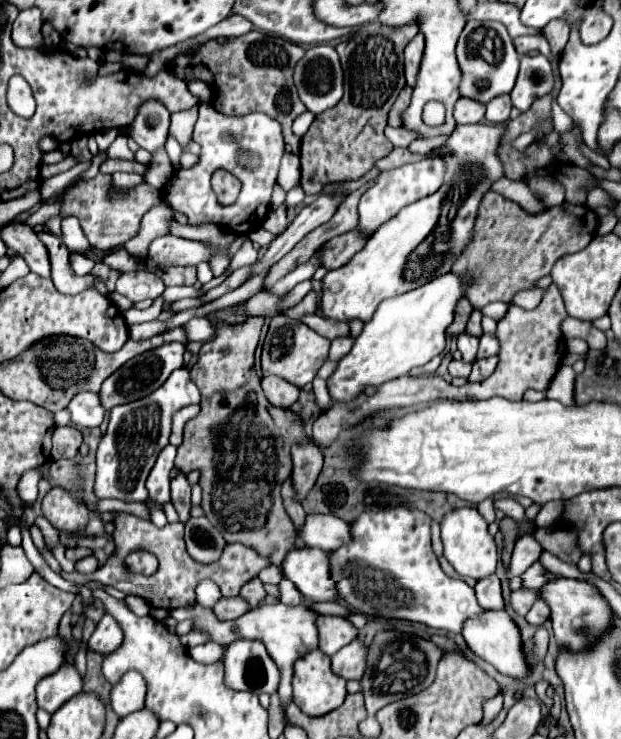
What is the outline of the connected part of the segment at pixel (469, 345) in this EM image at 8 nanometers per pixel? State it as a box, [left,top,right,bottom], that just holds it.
[457,332,479,364]

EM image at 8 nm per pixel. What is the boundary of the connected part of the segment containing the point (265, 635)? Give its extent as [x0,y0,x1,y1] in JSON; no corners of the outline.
[171,604,319,716]

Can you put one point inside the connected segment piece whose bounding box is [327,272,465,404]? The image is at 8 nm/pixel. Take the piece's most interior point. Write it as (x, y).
(406, 331)

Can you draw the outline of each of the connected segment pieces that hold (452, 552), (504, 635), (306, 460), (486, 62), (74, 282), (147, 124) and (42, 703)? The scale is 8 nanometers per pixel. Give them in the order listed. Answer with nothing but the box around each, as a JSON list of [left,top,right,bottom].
[[441,506,499,580],[461,610,531,680],[291,442,323,502],[457,20,519,102],[39,232,109,296],[129,102,169,152],[37,664,83,714]]

